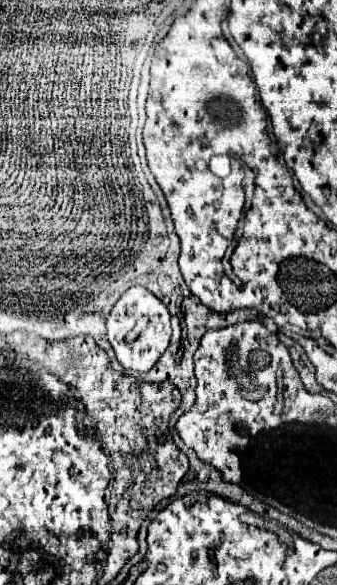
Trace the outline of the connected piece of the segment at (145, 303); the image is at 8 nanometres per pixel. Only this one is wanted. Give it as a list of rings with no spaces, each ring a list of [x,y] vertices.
[[[133,286],[113,306],[107,318],[107,336],[123,368],[147,372],[155,366],[155,362],[161,358],[161,354],[169,346],[169,338],[171,338],[169,310],[145,286]]]

